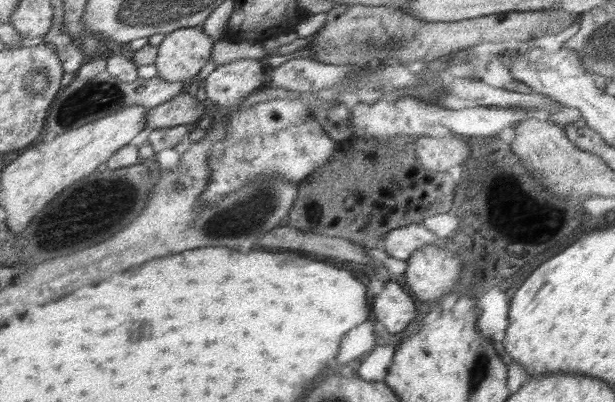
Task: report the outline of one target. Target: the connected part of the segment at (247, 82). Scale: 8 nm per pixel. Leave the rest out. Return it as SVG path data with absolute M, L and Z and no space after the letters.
M242 58L217 66L203 80L203 89L208 100L220 106L237 108L244 96L255 90L266 88L265 72L271 67L264 66L260 59Z

